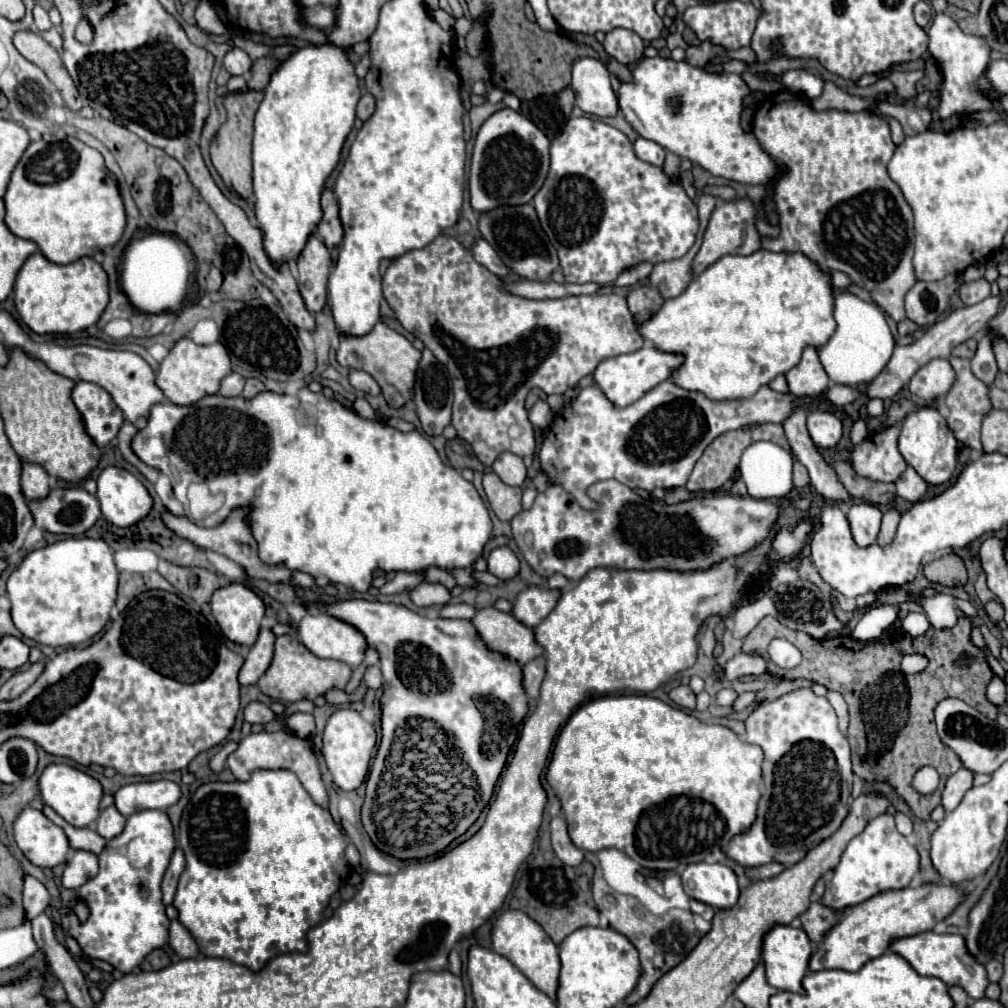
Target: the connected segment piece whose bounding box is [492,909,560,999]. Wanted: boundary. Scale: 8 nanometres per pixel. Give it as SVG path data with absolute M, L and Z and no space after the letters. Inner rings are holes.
M508 909L504 911L492 925L492 949L512 961L518 971L522 971L542 993L546 993L550 999L556 997L558 987L558 971L560 971L560 959L558 959L558 947L554 941L546 935L546 931L524 911Z

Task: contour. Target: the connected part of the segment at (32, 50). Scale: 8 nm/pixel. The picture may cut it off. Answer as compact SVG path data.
M18 31L14 35L14 47L36 67L40 67L48 79L56 85L56 89L62 93L66 107L72 111L80 111L80 95L76 91L76 85L72 83L72 77L68 75L58 51L46 43L38 33L32 31Z

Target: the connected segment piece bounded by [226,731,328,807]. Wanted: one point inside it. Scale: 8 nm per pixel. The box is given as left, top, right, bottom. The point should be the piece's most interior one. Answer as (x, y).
(280, 750)

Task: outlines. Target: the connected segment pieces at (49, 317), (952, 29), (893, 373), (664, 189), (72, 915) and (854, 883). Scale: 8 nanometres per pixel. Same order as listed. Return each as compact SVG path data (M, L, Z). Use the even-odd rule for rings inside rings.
M36 251L24 261L16 275L14 305L20 319L38 335L76 333L100 319L108 305L108 277L92 257L82 257L68 265L56 265Z
M938 13L932 21L932 25L928 27L928 51L936 57L936 61L942 67L942 101L938 107L938 113L942 119L954 115L954 113L974 113L974 111L984 111L984 109L992 109L998 107L1000 103L990 101L982 91L976 89L976 81L982 75L984 67L990 61L990 47L986 45L986 41L982 37L976 35L966 35L956 21L952 21L946 13Z
M990 295L990 297L986 297L984 301L980 301L976 305L970 305L970 307L962 307L962 309L952 311L946 319L942 319L940 323L934 323L932 327L928 327L924 331L924 335L918 337L914 343L910 343L910 345L896 345L896 349L894 349L890 361L886 363L884 371L866 385L866 395L870 399L874 399L874 397L878 397L878 399L894 397L922 365L926 365L928 361L932 361L936 357L950 357L950 351L956 345L960 345L966 339L970 339L976 333L980 333L986 327L986 323L998 313L998 305L1000 305L1000 299Z
M570 117L562 135L550 145L550 171L542 189L532 199L540 227L556 247L566 283L596 283L614 287L618 275L642 261L662 263L682 257L694 243L698 231L698 211L678 181L636 159L628 137L608 123L590 117Z
M144 809L130 815L124 831L110 839L98 855L98 875L84 883L78 889L78 897L68 903L68 913L62 917L64 933L70 933L88 957L108 961L122 973L134 971L150 951L168 941L170 919L164 911L160 883L174 847L174 829L164 811ZM78 901L90 911L84 923L74 911Z
M884 813L872 819L866 825L866 829L848 843L838 867L834 869L826 885L822 901L824 905L840 911L844 907L858 905L876 893L890 889L904 889L910 885L916 873L918 873L918 851L906 841L904 835L898 833L894 815Z

